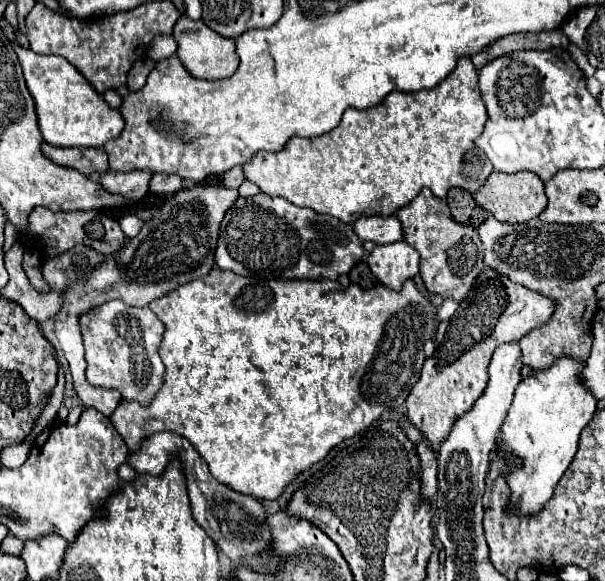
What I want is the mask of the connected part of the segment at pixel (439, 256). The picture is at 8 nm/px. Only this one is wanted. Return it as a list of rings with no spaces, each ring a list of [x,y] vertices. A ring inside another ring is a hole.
[[[424,188],[408,206],[400,208],[396,216],[402,222],[404,240],[420,254],[420,276],[426,290],[442,298],[454,298],[456,302],[466,300],[476,278],[484,270],[482,242],[476,228],[454,222],[446,200],[434,198],[428,188]]]

